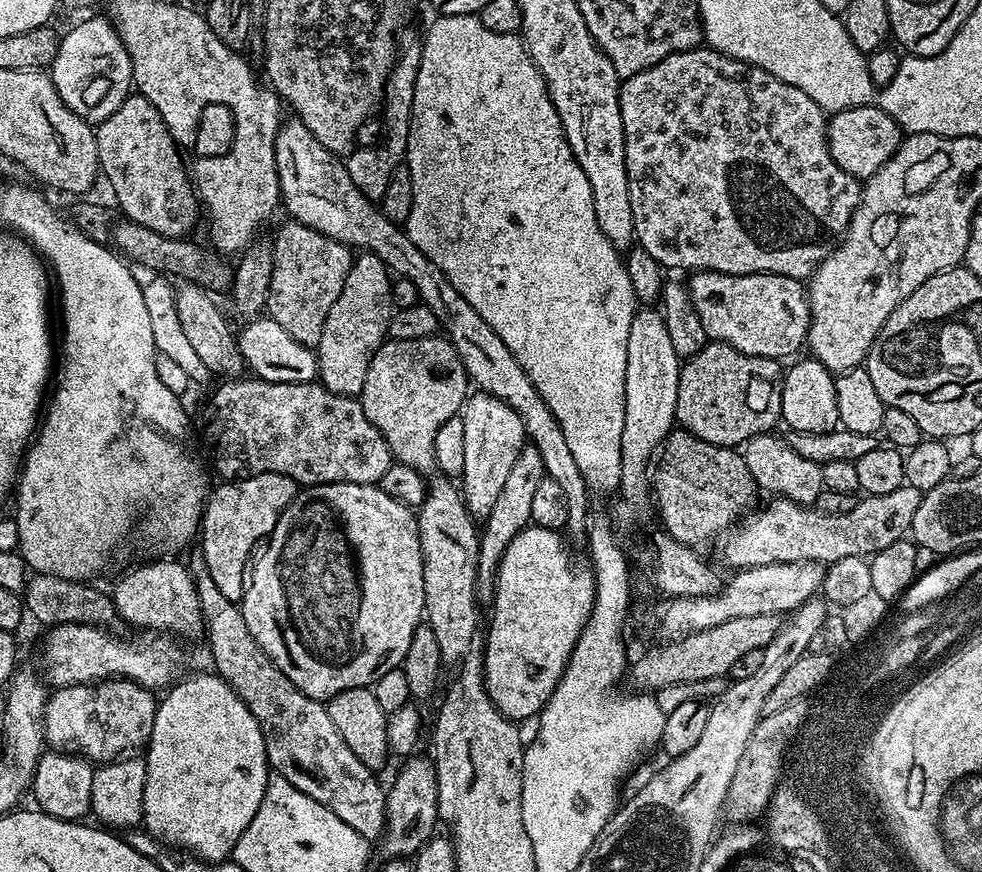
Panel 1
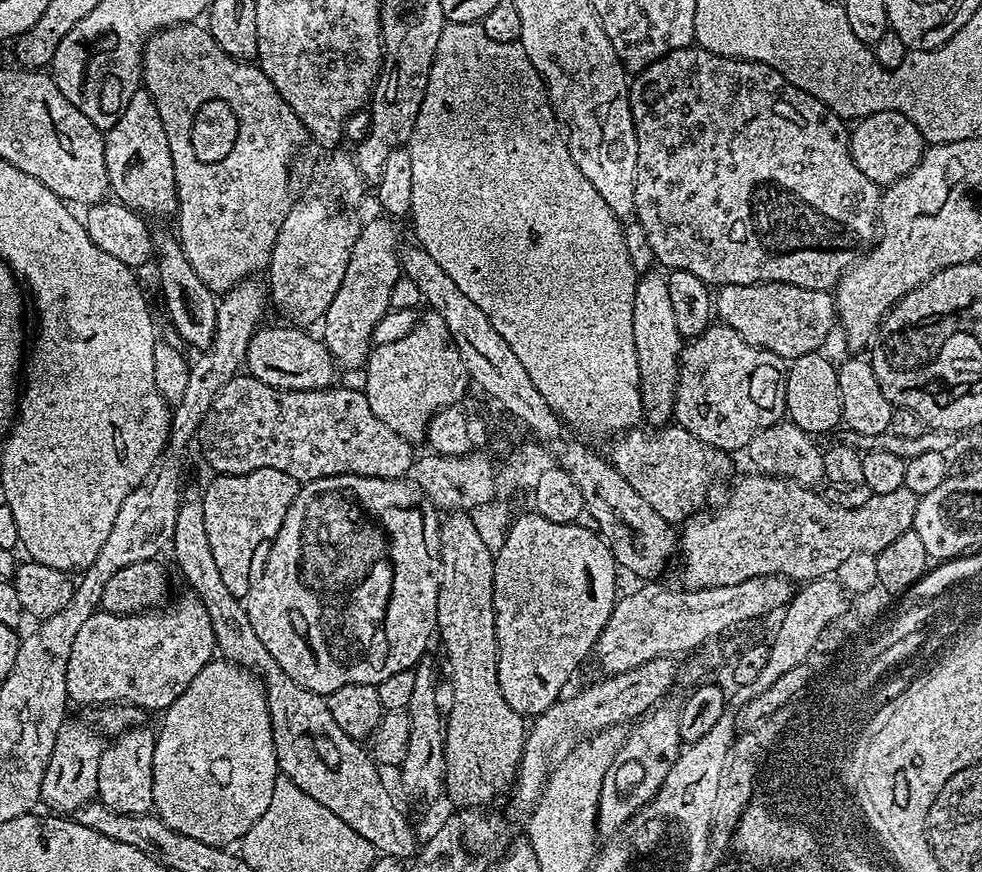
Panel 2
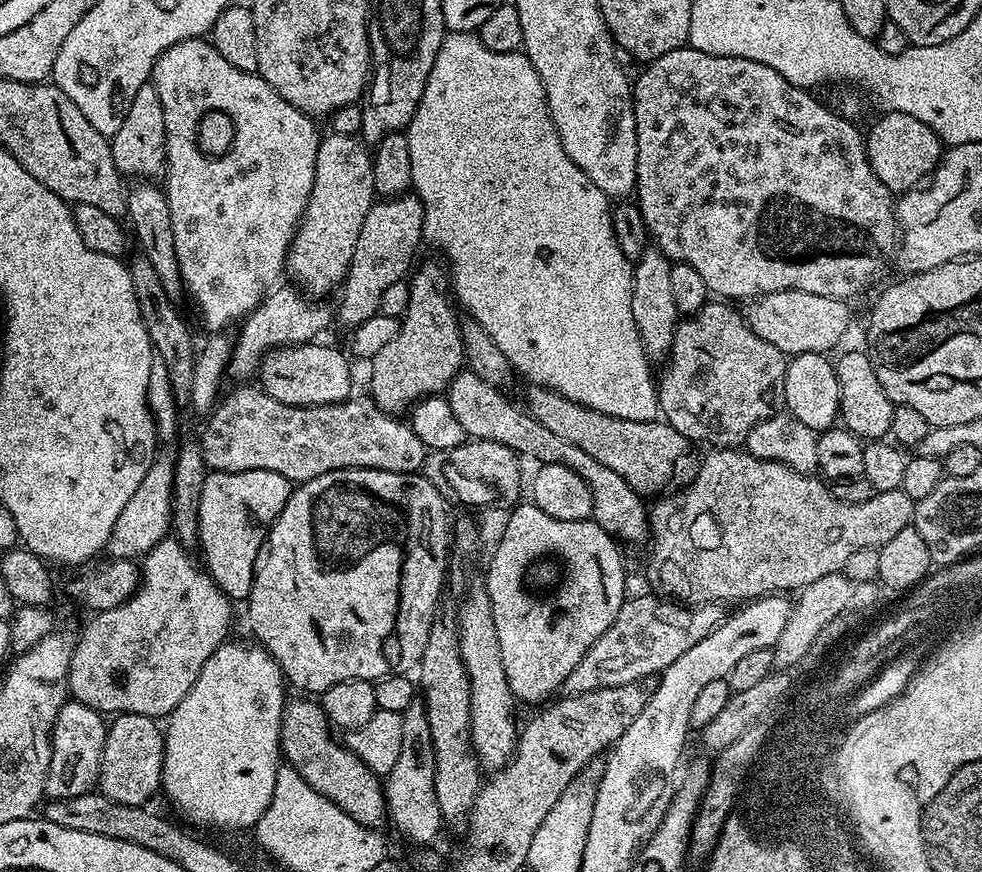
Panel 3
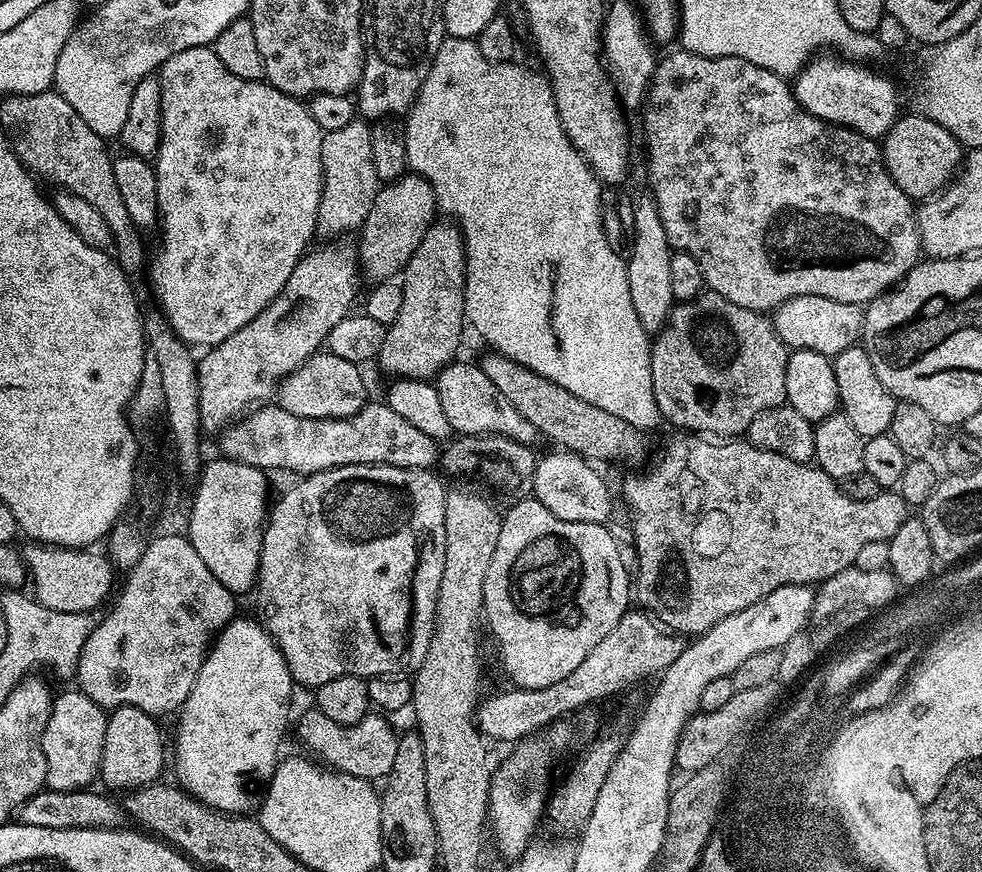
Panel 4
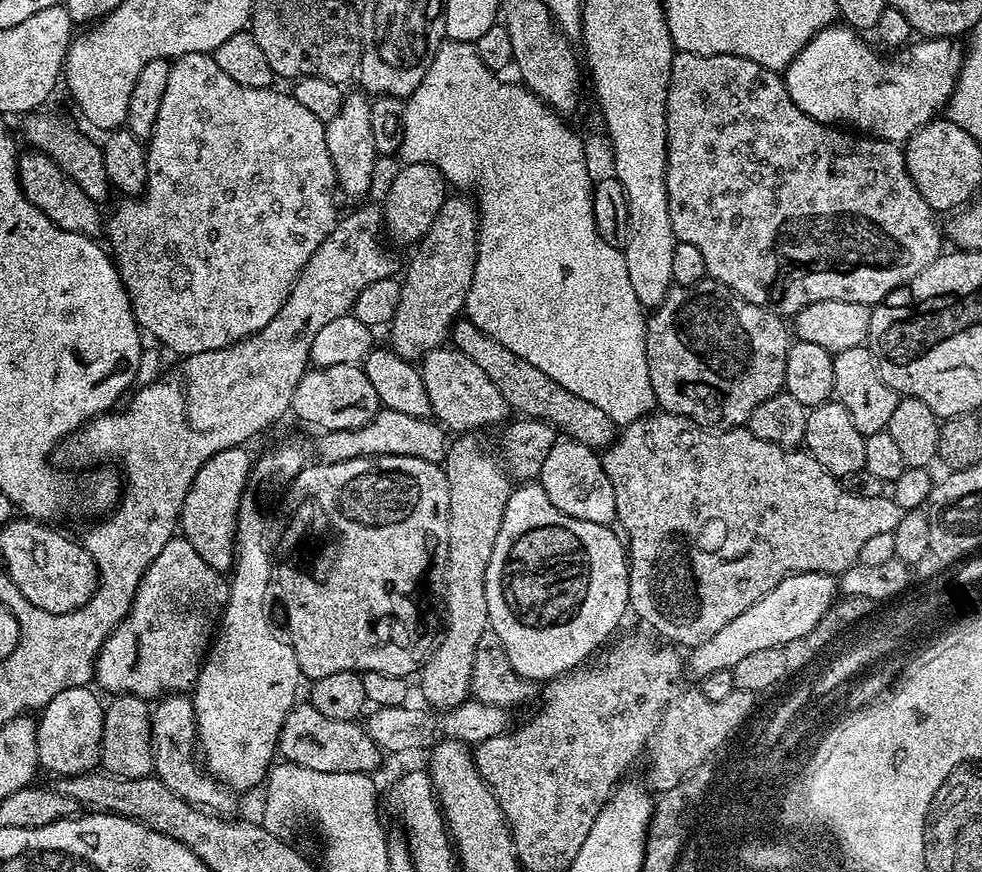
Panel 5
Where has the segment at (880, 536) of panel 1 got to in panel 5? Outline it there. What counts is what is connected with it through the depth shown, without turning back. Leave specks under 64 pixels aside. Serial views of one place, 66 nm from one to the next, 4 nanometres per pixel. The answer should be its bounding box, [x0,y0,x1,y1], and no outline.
[602,410,902,650]

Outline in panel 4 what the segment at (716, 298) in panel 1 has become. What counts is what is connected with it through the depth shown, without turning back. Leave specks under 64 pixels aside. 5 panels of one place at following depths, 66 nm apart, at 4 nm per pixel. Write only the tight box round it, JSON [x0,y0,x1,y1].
[770,296,864,358]

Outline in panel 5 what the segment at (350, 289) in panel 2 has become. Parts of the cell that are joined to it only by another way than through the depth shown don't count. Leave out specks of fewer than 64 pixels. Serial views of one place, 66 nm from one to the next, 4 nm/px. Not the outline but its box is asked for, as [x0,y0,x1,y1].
[382,164,450,245]

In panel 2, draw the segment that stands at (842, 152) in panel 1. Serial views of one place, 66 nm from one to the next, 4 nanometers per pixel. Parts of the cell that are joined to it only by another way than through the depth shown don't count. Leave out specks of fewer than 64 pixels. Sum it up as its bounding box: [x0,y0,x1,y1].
[848,110,926,186]

